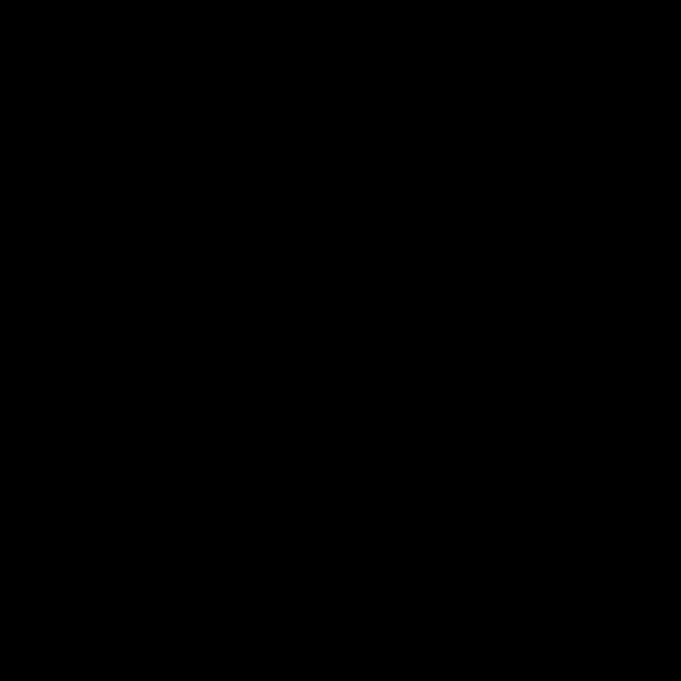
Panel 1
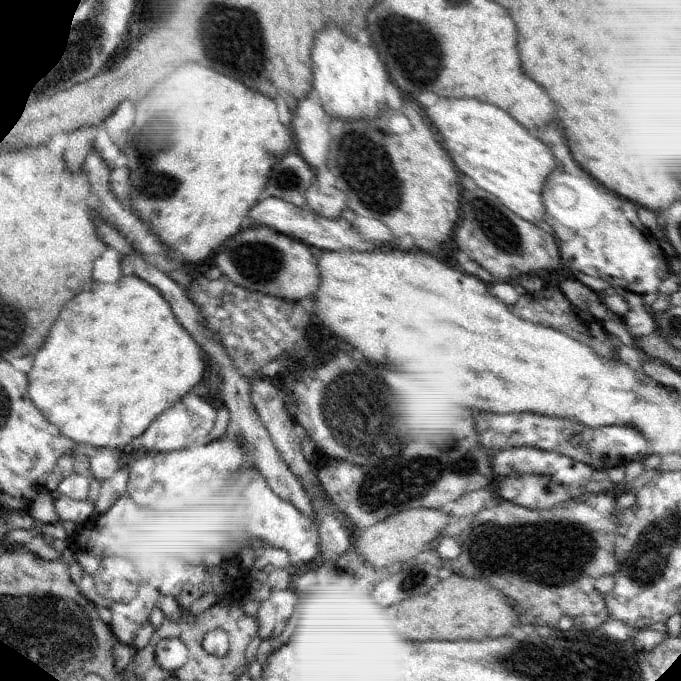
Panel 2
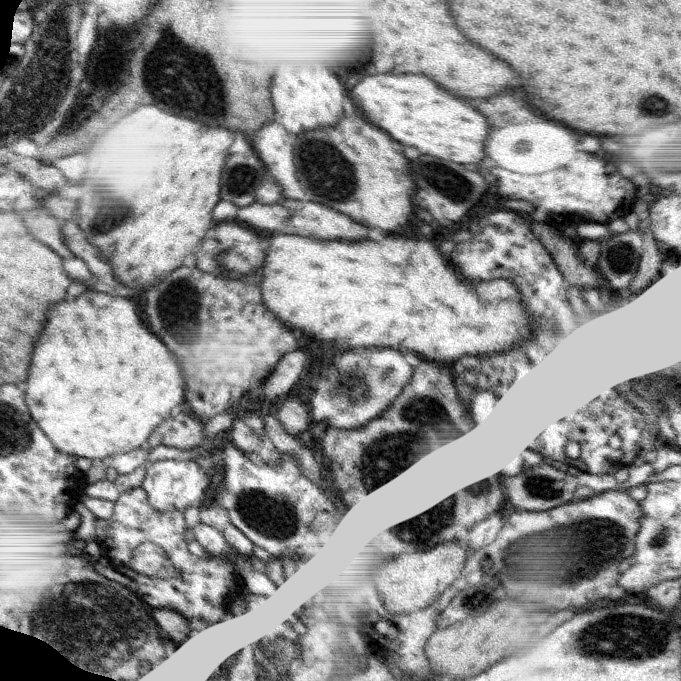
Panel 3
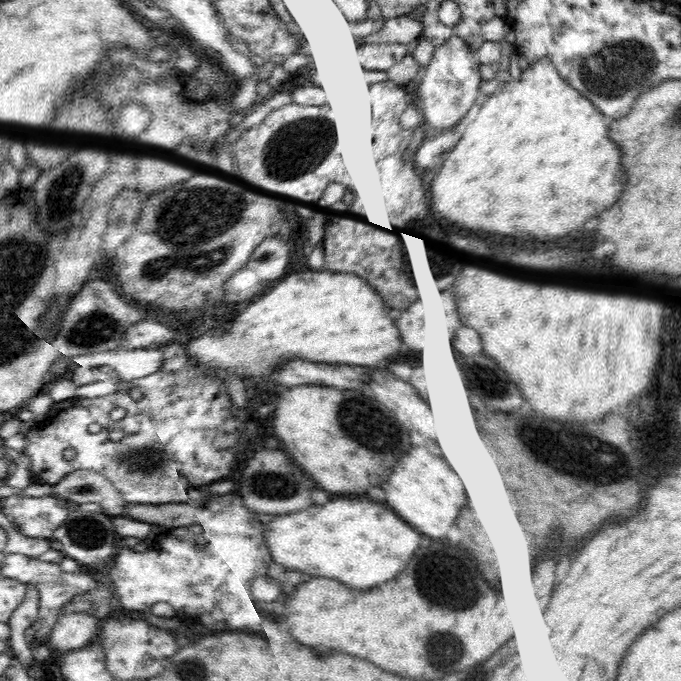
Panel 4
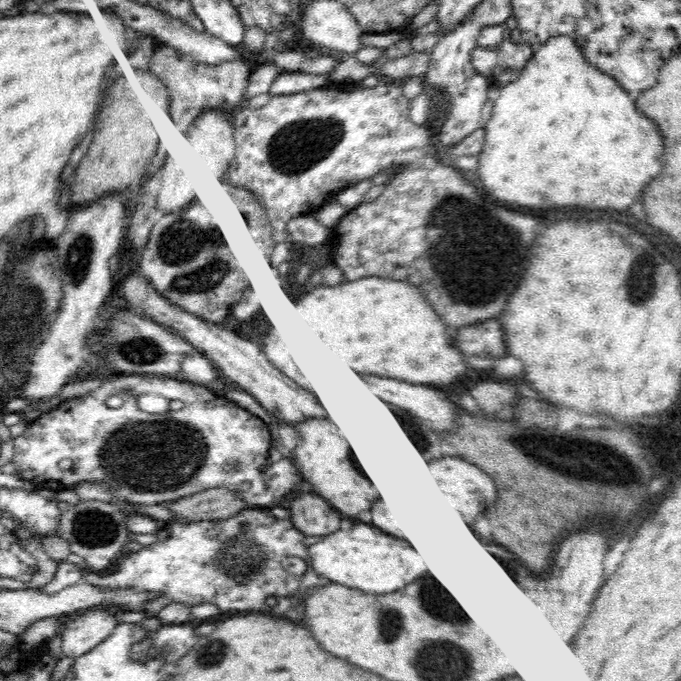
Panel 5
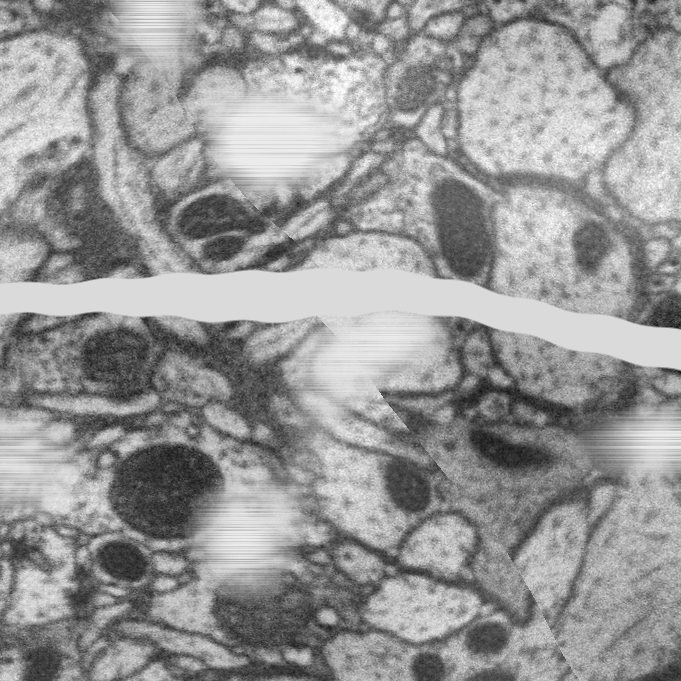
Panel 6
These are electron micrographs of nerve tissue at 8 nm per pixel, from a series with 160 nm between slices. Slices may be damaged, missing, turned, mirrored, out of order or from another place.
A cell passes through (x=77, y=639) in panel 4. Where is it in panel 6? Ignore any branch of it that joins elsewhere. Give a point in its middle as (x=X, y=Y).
(x=126, y=657)

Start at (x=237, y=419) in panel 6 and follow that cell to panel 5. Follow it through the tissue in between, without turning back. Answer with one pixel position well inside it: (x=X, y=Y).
(x=199, y=369)

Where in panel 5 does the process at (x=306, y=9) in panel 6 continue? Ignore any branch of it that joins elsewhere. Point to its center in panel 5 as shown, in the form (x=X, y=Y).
(x=324, y=22)

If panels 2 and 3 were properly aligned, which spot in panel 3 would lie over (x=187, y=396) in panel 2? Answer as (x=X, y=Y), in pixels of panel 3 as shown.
(x=187, y=407)

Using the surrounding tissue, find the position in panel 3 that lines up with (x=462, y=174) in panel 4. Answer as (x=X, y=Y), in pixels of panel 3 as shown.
(x=144, y=396)

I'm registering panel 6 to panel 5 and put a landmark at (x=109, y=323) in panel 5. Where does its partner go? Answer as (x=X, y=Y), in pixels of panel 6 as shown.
(x=125, y=342)

